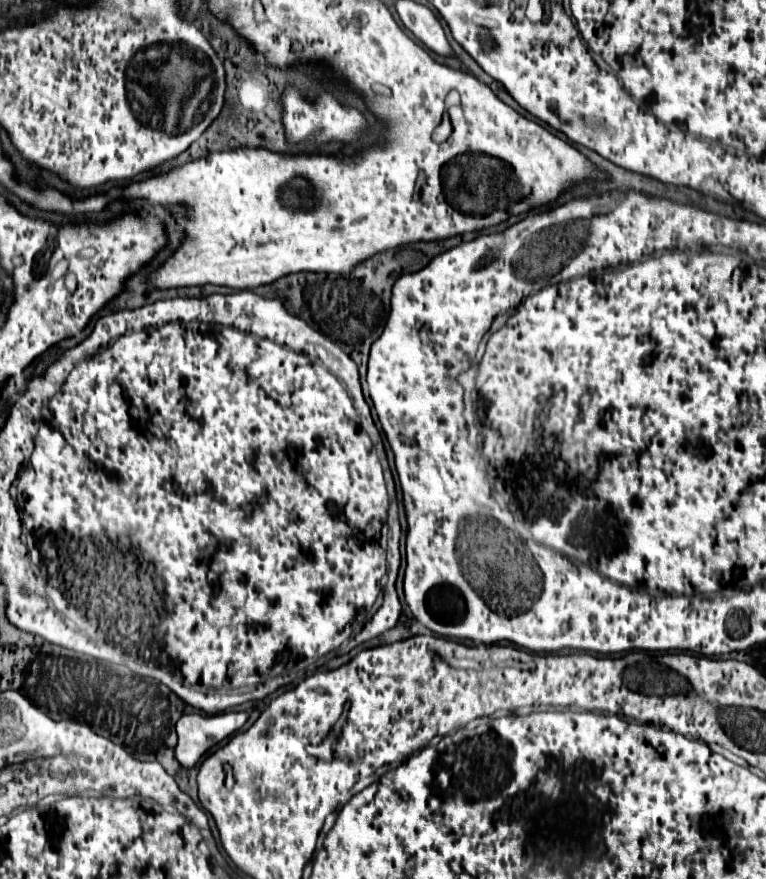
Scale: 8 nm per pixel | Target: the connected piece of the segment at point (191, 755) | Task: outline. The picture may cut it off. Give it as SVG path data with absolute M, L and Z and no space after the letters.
M222 712L212 716L186 714L178 720L176 758L184 768L192 768L214 744L240 730L248 720L246 712Z

